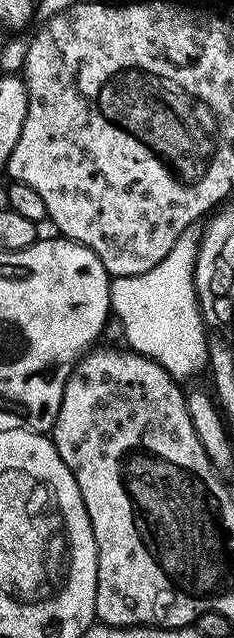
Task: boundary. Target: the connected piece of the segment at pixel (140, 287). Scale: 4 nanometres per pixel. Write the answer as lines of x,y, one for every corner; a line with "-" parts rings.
190,223
181,233
181,237
177,237
173,249
165,253
165,261
153,265
149,273
115,277
111,280
111,310
114,318
119,318
119,323
123,326
123,335
127,338
126,346
138,355
144,355
164,367
176,381
191,379
202,367
204,370
208,366
205,319
202,319
204,316
201,314
199,296
195,294
195,261
200,238
200,224

